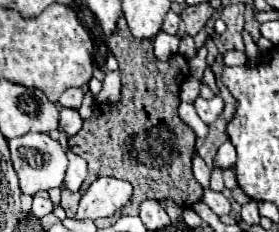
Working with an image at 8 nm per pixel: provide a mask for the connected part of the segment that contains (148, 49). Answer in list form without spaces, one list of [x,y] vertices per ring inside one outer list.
[[[120,17],[116,33],[108,39],[108,49],[112,55],[118,59],[120,65],[120,77],[122,77],[122,97],[116,105],[96,105],[94,113],[90,119],[84,121],[84,127],[80,133],[70,137],[70,149],[78,153],[82,159],[88,161],[88,179],[84,183],[84,189],[98,177],[108,175],[108,177],[120,177],[132,183],[133,194],[129,201],[130,205],[124,205],[121,215],[136,216],[139,214],[139,206],[149,199],[172,199],[180,207],[192,207],[202,199],[202,187],[198,181],[194,181],[192,175],[192,155],[196,151],[196,135],[194,131],[178,117],[178,105],[180,105],[180,85],[182,81],[190,75],[190,67],[186,57],[174,55],[170,61],[162,63],[154,57],[152,43],[148,39],[136,39],[132,37],[126,19]]]

